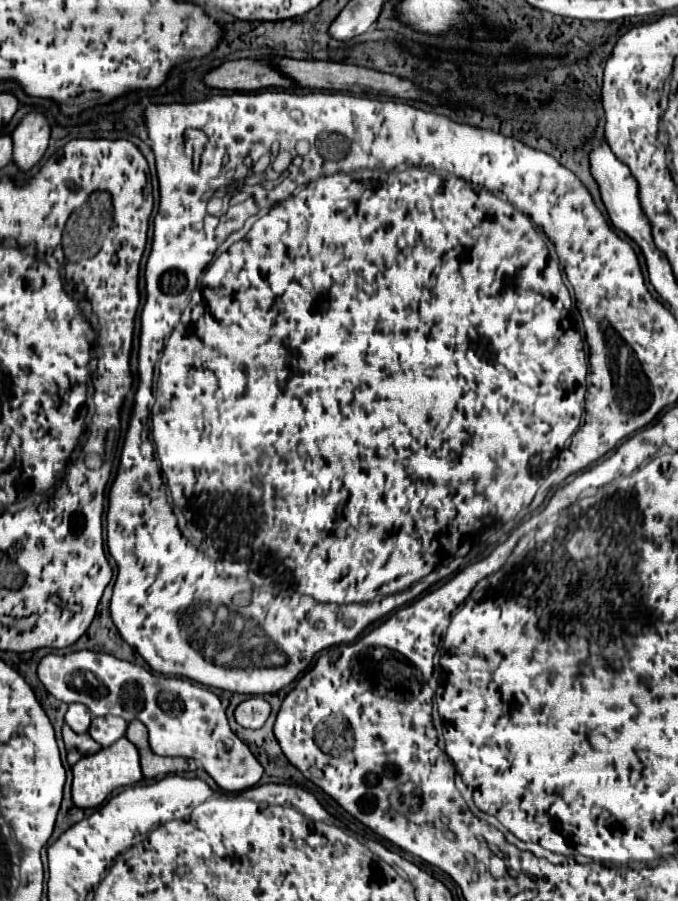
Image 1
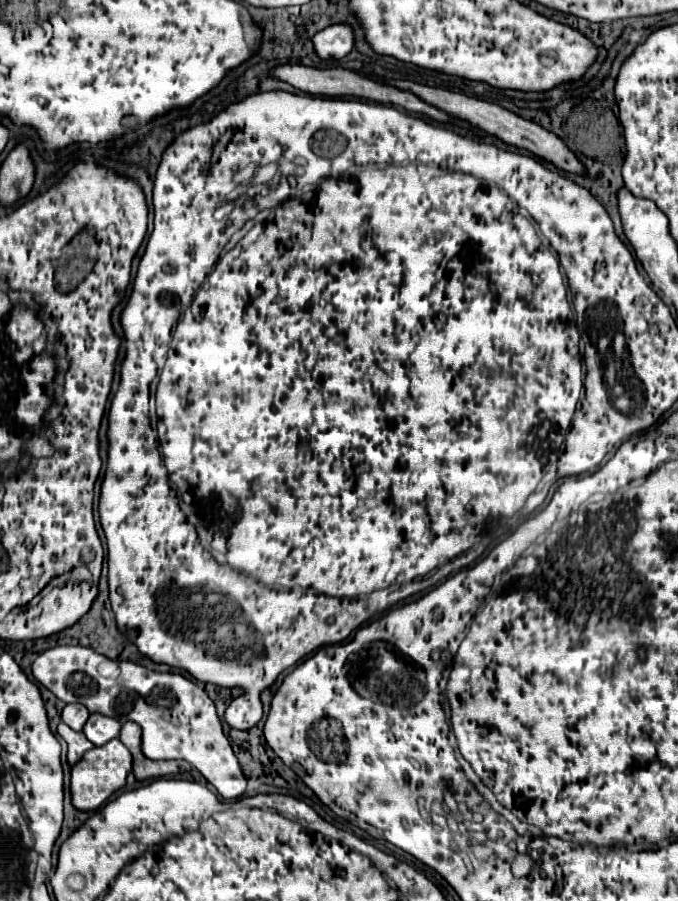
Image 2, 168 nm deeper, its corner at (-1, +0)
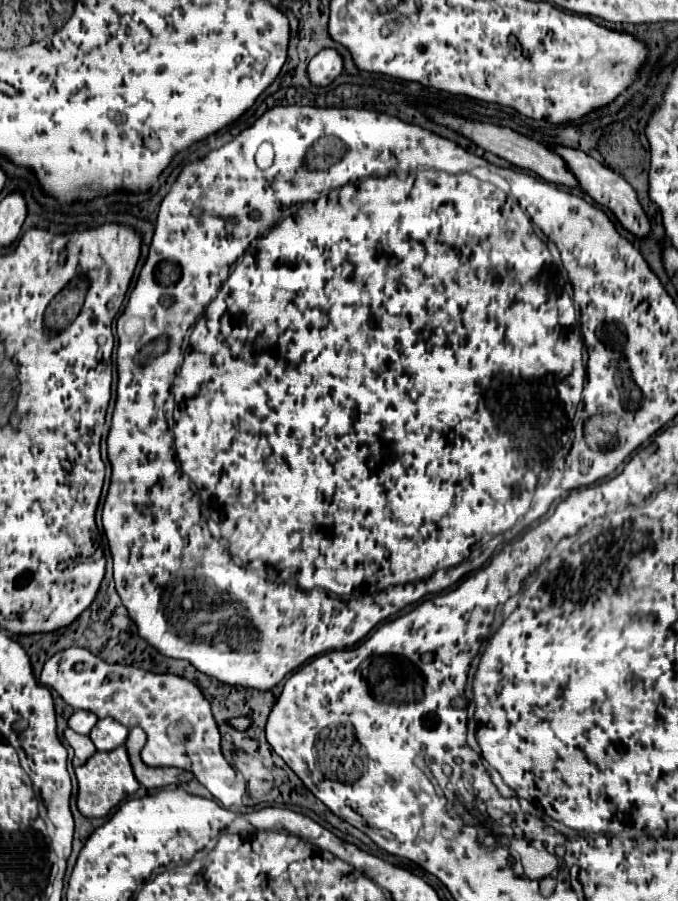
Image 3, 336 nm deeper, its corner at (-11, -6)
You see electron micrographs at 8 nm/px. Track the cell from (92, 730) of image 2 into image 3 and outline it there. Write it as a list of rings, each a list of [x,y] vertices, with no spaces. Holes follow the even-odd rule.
[[[107,717],[107,719],[97,721],[97,725],[93,727],[89,737],[99,751],[113,751],[125,743],[127,733],[129,733],[129,729],[125,729],[125,725]]]

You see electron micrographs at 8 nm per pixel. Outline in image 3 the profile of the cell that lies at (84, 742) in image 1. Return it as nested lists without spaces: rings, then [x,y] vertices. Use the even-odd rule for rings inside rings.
[[[65,729],[65,739],[69,741],[69,745],[73,747],[73,751],[75,751],[75,757],[73,757],[73,765],[77,767],[77,765],[83,765],[89,757],[93,757],[95,753],[97,753],[97,749],[95,749],[95,745],[93,745],[93,741],[87,737],[87,735],[79,735],[79,733],[75,733],[73,729]]]

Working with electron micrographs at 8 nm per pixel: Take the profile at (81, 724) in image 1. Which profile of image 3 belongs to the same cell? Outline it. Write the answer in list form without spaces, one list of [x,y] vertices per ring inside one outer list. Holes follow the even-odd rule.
[[[75,711],[69,717],[69,727],[81,735],[89,735],[89,731],[95,727],[97,723],[97,715],[89,713],[89,711]]]

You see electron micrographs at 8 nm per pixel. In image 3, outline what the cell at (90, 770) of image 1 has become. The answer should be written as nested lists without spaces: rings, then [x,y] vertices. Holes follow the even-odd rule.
[[[121,745],[113,751],[99,751],[93,755],[85,765],[75,769],[77,781],[79,781],[79,795],[77,795],[77,807],[85,817],[105,817],[115,805],[119,805],[123,799],[131,797],[139,791],[139,781],[133,775],[127,749]]]

